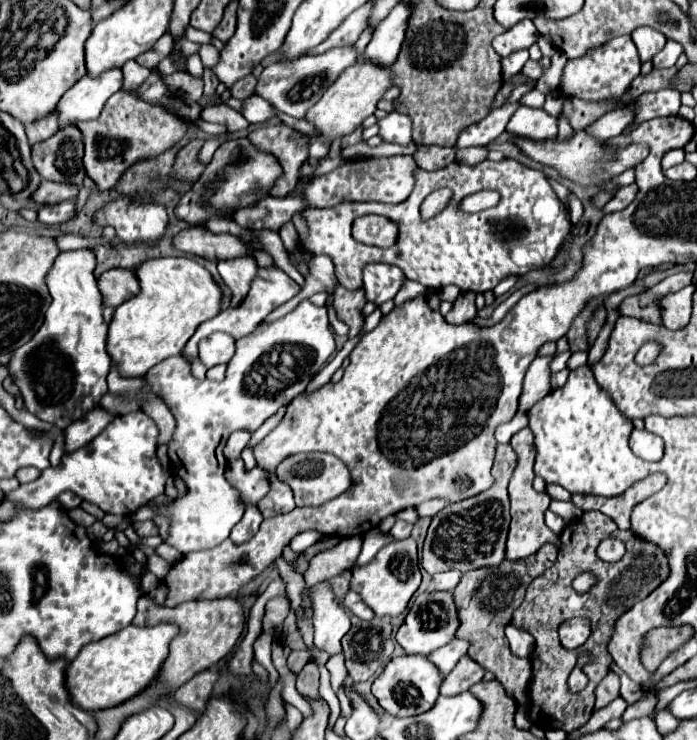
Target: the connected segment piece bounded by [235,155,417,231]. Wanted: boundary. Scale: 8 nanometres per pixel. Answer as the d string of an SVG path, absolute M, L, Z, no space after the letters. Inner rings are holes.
M395 155L395 157L375 157L375 159L353 159L351 163L341 165L339 169L313 177L311 181L301 181L297 187L285 197L269 197L257 205L249 205L249 209L239 209L235 213L235 221L239 225L247 225L249 229L261 229L265 225L267 215L267 229L279 231L279 227L291 217L301 211L305 205L313 207L331 207L341 201L383 201L383 203L399 203L409 197L413 189L413 171L415 161L411 155Z

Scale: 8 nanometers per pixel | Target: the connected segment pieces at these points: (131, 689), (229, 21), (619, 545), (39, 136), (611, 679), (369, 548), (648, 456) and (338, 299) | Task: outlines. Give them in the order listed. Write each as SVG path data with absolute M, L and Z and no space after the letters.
M161 623L155 627L129 625L107 639L89 643L67 667L67 689L73 703L85 711L115 707L145 689L157 675L169 653L169 641L177 635L177 627Z
M231 1L231 3L225 7L223 21L221 21L221 23L217 25L217 29L213 31L213 35L215 35L217 39L221 39L223 43L225 43L227 39L231 39L231 35L235 33L235 23L237 23L235 13L237 13L237 1Z
M607 538L601 541L597 547L597 556L606 562L614 563L619 561L626 552L624 543L618 539Z
M53 111L51 115L47 115L45 119L41 119L41 121L31 123L31 125L25 127L25 133L27 133L27 139L29 139L31 145L35 145L35 143L39 143L39 141L43 141L43 139L55 135L55 131L59 131L55 111Z
M609 671L601 681L599 685L595 687L595 695L597 695L597 701L595 701L595 709L601 709L605 707L607 703L611 703L613 699L619 697L619 677Z
M375 527L375 529L367 531L363 539L365 539L365 541L363 541L363 549L361 549L361 555L359 555L359 559L357 559L357 563L355 563L355 565L369 563L369 561L371 561L371 557L373 557L381 547L385 547L385 545L389 545L389 543L393 543L393 541L395 541L391 535L383 533L379 527Z
M633 429L629 445L631 451L643 461L659 461L663 457L663 439L659 439L655 433L649 433L647 429Z
M337 287L333 293L333 307L337 311L339 321L343 321L349 327L349 337L355 337L365 323L365 317L363 317L365 303L367 299L363 299L363 287L357 291Z

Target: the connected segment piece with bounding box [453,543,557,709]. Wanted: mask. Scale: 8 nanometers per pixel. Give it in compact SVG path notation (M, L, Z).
M545 543L535 555L529 555L527 559L519 561L505 559L497 567L483 567L469 571L461 577L459 585L453 589L453 599L459 611L459 631L455 633L455 637L467 639L471 643L467 655L475 659L485 671L491 671L497 677L497 681L505 687L507 695L511 695L511 699L515 699L525 709L531 703L529 699L531 663L529 659L519 659L511 655L503 629L511 621L513 611L521 605L529 583L535 577L539 577L545 569L549 569L555 563L555 559L557 559L557 547Z

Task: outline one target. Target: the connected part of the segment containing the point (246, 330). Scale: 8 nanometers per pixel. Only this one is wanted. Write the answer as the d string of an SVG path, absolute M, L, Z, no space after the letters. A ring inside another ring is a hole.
M277 265L259 267L259 269L257 269L257 275L255 275L255 279L253 279L253 283L251 283L251 291L249 291L249 295L246 296L245 301L243 301L237 309L225 309L225 311L221 311L217 317L201 323L201 325L197 327L195 335L187 341L187 345L185 345L183 353L181 353L183 359L187 359L187 361L191 363L191 361L195 359L195 355L197 355L197 343L199 343L201 339L205 339L207 335L211 335L211 333L225 331L225 333L235 335L235 339L241 339L241 337L249 335L275 307L279 307L279 305L287 303L289 299L293 299L299 291L301 291L301 285L297 285L297 283L295 283L283 269L279 269Z

